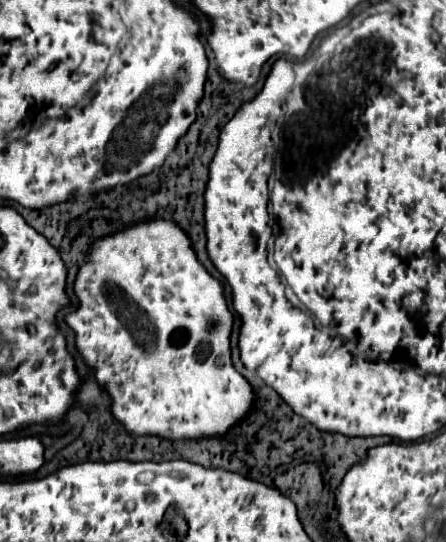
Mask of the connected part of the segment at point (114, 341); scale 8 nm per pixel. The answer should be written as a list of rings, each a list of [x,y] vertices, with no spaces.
[[[159,216],[135,222],[133,226],[123,228],[121,232],[115,232],[113,236],[103,236],[93,244],[89,250],[89,256],[85,258],[85,264],[79,266],[75,284],[73,284],[75,296],[79,300],[79,306],[65,316],[65,324],[75,334],[75,348],[83,356],[85,364],[93,370],[95,380],[99,388],[109,398],[109,410],[115,420],[119,420],[129,434],[135,436],[161,436],[169,440],[201,440],[205,436],[225,436],[245,412],[251,412],[253,408],[253,386],[241,376],[233,362],[231,362],[231,330],[233,330],[233,314],[229,312],[227,300],[225,300],[225,288],[223,284],[213,278],[205,266],[197,260],[197,254],[193,252],[193,244],[189,240],[189,234],[177,226],[175,220],[165,220]]]

